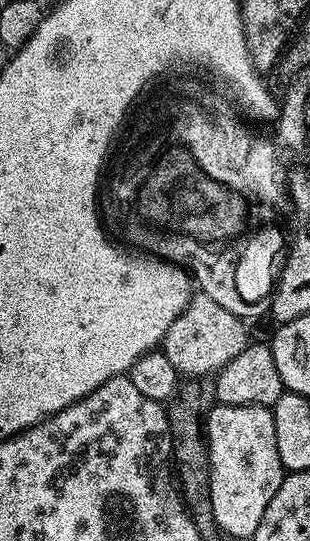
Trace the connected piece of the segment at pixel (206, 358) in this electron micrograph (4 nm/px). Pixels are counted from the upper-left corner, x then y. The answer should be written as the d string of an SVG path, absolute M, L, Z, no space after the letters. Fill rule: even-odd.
M194 294L189 304L175 317L175 321L167 329L163 350L167 361L175 365L178 376L209 377L221 371L231 357L235 357L250 342L251 335L245 332L246 320L235 313L223 309L212 294ZM189 375L189 376L185 376Z

